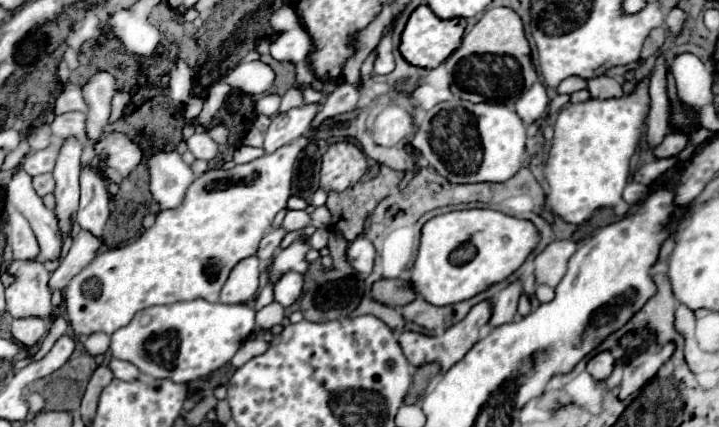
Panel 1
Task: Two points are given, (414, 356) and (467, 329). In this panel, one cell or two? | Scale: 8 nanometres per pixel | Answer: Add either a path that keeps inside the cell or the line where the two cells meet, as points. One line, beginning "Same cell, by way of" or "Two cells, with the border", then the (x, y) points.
Same cell, by way of (418, 350)

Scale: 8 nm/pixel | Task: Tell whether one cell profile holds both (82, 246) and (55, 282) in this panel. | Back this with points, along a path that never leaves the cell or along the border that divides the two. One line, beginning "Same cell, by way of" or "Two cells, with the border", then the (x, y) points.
Same cell, by way of (71, 264)

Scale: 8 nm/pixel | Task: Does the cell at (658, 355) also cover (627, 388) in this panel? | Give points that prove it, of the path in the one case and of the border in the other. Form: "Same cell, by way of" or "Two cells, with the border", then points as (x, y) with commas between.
Same cell, by way of (640, 370)

